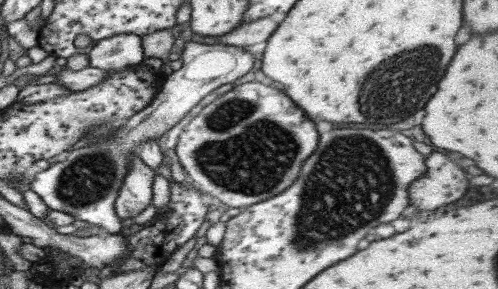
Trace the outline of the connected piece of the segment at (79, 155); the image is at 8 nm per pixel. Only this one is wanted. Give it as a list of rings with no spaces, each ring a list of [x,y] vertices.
[[[188,41],[184,44],[182,68],[173,72],[156,94],[153,102],[104,136],[96,144],[74,149],[62,162],[46,170],[36,170],[29,181],[30,190],[38,194],[49,209],[69,213],[74,219],[102,227],[109,234],[120,233],[125,222],[116,215],[115,200],[128,173],[132,153],[152,137],[160,138],[170,131],[191,109],[205,101],[214,89],[236,82],[253,67],[255,49],[224,44],[202,44]]]

